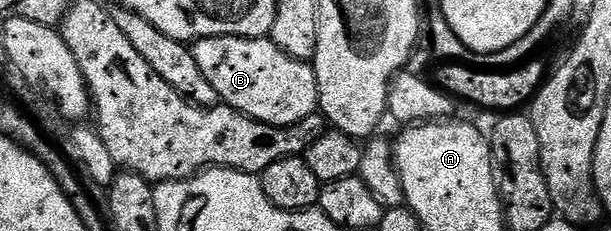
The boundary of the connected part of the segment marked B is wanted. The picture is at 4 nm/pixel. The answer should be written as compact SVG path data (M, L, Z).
M206 37L191 44L194 61L202 69L202 77L214 85L220 103L254 121L275 127L289 127L302 117L317 114L320 105L316 69L311 62L295 59L278 49L271 38Z

